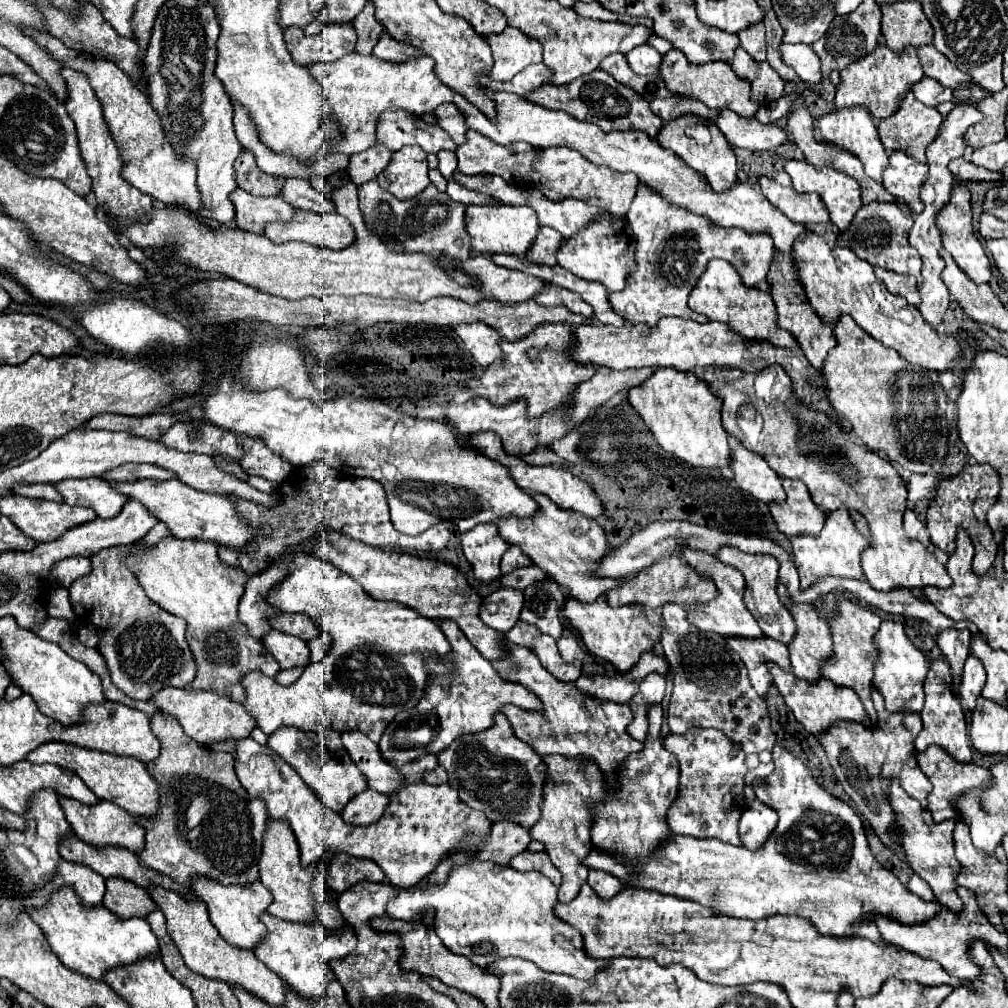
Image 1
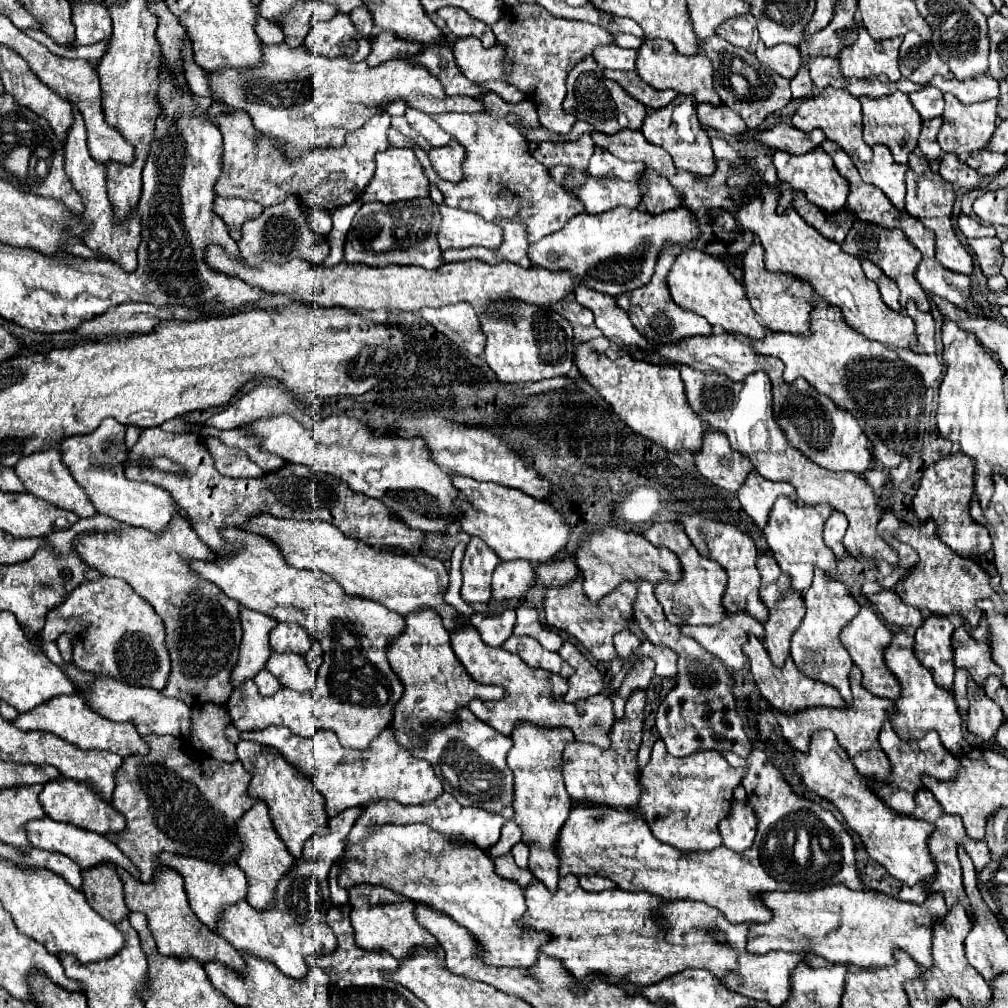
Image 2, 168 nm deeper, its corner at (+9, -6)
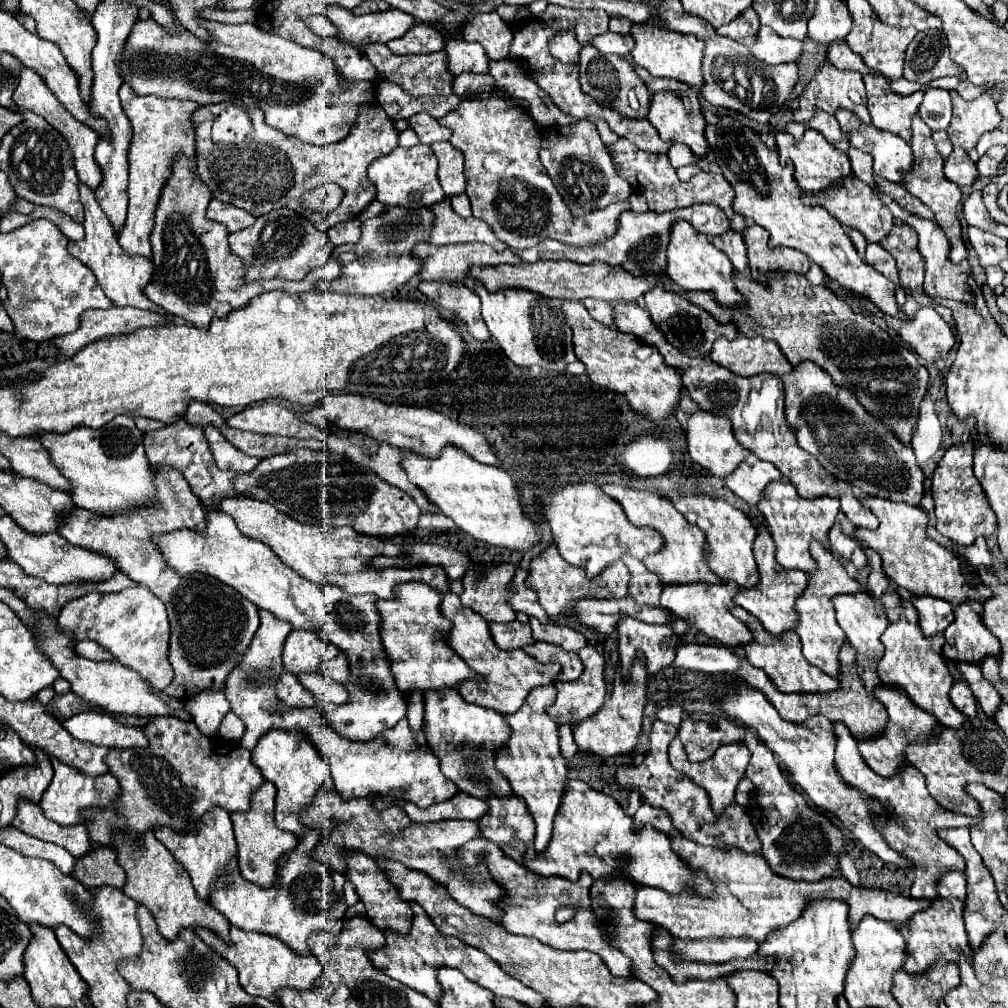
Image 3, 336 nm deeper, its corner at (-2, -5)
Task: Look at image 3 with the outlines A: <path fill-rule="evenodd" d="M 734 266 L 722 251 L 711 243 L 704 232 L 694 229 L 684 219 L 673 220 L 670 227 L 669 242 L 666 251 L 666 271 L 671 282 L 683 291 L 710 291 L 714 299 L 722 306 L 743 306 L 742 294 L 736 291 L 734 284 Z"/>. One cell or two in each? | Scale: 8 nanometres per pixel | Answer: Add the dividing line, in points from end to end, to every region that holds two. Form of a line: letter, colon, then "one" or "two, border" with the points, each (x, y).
A: one

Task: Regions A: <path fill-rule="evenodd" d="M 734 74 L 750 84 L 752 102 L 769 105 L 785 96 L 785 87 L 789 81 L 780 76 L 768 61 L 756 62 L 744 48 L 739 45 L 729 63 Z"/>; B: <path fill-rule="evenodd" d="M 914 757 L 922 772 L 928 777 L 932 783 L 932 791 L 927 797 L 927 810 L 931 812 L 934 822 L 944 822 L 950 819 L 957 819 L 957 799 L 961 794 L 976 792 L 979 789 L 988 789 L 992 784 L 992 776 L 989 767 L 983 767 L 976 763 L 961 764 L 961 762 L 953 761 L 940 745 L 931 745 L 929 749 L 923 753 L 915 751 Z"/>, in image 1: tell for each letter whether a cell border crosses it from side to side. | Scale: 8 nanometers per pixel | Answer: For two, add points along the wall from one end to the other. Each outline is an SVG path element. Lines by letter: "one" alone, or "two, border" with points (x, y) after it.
A: one
B: one

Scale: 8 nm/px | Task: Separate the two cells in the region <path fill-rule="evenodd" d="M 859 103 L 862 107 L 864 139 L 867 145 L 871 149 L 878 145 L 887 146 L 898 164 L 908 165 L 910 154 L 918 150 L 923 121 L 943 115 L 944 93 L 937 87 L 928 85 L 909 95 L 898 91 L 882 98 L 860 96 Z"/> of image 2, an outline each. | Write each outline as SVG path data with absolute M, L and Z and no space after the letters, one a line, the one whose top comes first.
M933 85L920 87L918 91L908 95L915 110L924 120L942 116L944 111L944 93Z
M898 91L882 98L860 96L859 103L862 107L864 139L867 145L871 149L878 145L887 146L898 164L908 165L910 154L918 150L919 136L924 121L915 110L908 94Z

